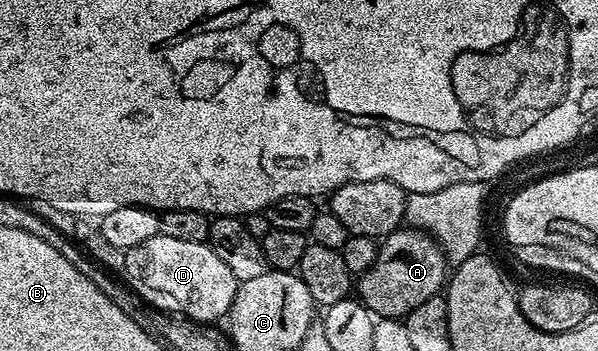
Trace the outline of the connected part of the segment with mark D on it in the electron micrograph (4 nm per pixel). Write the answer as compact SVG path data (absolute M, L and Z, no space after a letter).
M161 235L126 249L123 253L123 272L136 289L148 288L151 292L160 292L177 311L188 316L188 321L222 321L240 286L240 281L233 278L229 266L225 266L225 262L221 262L221 258L213 254L210 244L185 242Z

